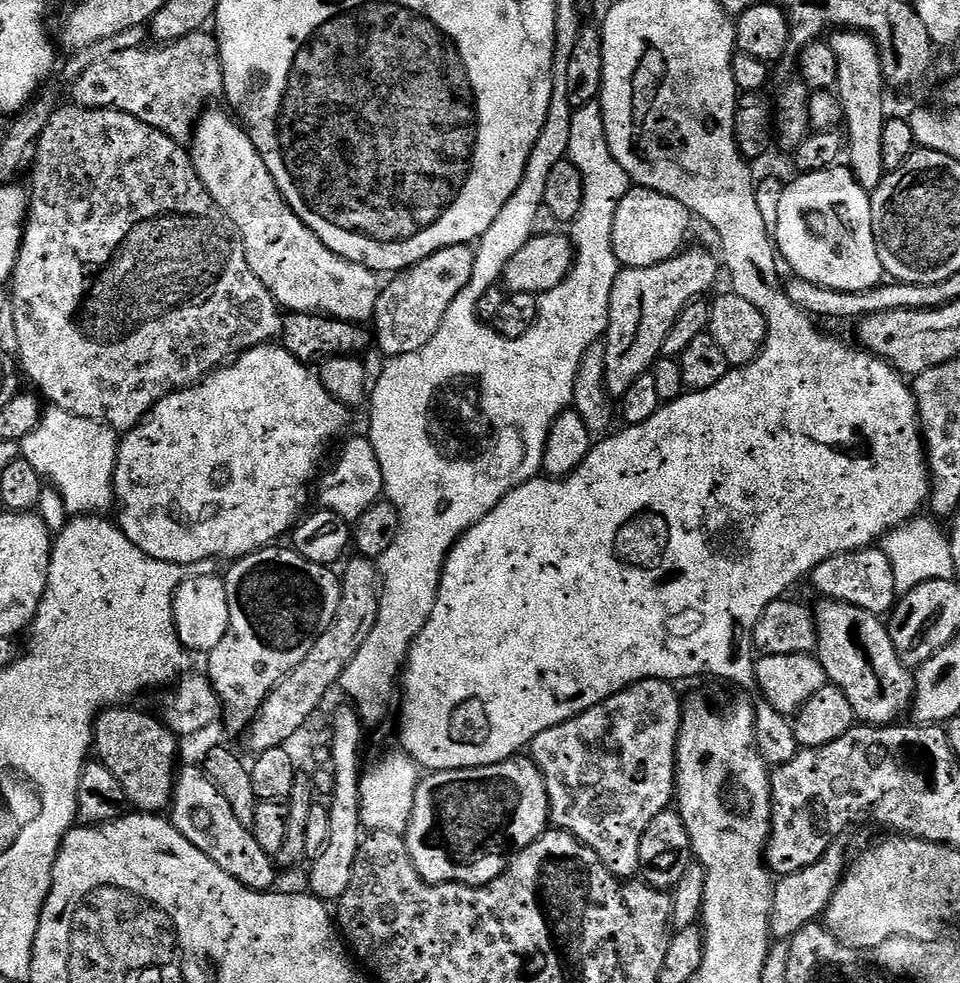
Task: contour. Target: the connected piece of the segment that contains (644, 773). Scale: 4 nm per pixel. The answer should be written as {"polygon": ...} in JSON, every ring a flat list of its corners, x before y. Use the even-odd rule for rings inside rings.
{"polygon":[[639,680,598,706,550,730,542,730,530,745,530,759,542,774,548,791,551,823,594,850,600,861,621,878,632,878,639,873,642,834,674,800,682,699,672,688,675,687,667,680]]}

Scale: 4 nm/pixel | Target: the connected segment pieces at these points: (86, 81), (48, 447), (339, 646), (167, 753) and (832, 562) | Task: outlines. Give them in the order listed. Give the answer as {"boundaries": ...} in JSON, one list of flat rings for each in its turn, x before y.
{"boundaries":[[[205,30,186,34,186,38,163,46,122,50,122,54,113,54,110,58,102,58,102,62,90,66,90,70,86,70,86,74,79,76,70,85,70,92,72,92,71,103,75,107,113,108,119,112,125,112,146,122,146,126,154,126,171,140,177,140,179,144,187,145,196,130,196,124,211,105,208,103,219,97,221,99,225,95,224,71,220,61,220,41,211,31]],[[55,406,45,407,36,429,25,440,20,441,22,459,30,462,30,466,34,466,34,470,38,470,38,474,44,477,51,487,58,490,66,510,77,516,104,514,107,513,108,507,113,507,112,483,114,482,114,470,116,469,117,447,117,429,111,428,108,424,103,424,100,420,82,418,78,414,70,414,66,410]],[[367,558,355,559,349,559,343,565,345,568,340,576,338,614,334,614,334,622,330,622,328,629,320,633,310,654,306,654,300,665,273,688,255,713,246,732,248,748,252,754,283,748,290,734,307,725,311,716,315,714,316,707,323,702,324,695,332,687,335,689,339,685,340,675,346,670,346,666,350,666,362,642,366,642,380,609,378,568]],[[113,706,101,711,94,725,94,752,106,770,118,778,128,804,136,807,133,809,137,813,160,814,172,803,178,740,157,717,155,720,132,707,136,706]],[[880,546,859,548,826,558,826,562,822,562,812,571,811,580,813,586,821,592,821,597,841,600,843,604,853,604,867,612,891,613,892,605,898,599,890,558,886,558,884,549]]]}

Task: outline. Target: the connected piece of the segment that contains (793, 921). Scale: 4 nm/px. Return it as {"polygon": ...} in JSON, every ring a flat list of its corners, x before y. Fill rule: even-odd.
{"polygon":[[840,846,826,850,826,854,814,866,806,866,789,876,781,876,772,889,772,936,776,940,788,940,806,925,819,921,828,909,830,898,844,879,846,859]]}

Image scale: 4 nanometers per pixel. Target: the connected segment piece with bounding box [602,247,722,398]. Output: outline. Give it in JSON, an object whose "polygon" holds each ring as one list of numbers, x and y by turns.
{"polygon":[[690,248,660,265,646,266,644,269,621,267,616,275,614,290,610,294,608,331,602,337,604,385,608,387,609,396,624,396,634,383,634,378,649,371,661,359,666,334,670,334,678,314,685,306,683,299,675,300,664,292,656,293,652,288,696,288,695,295,704,298,715,286,716,275,722,272,717,257,715,260,710,253,700,248]]}

